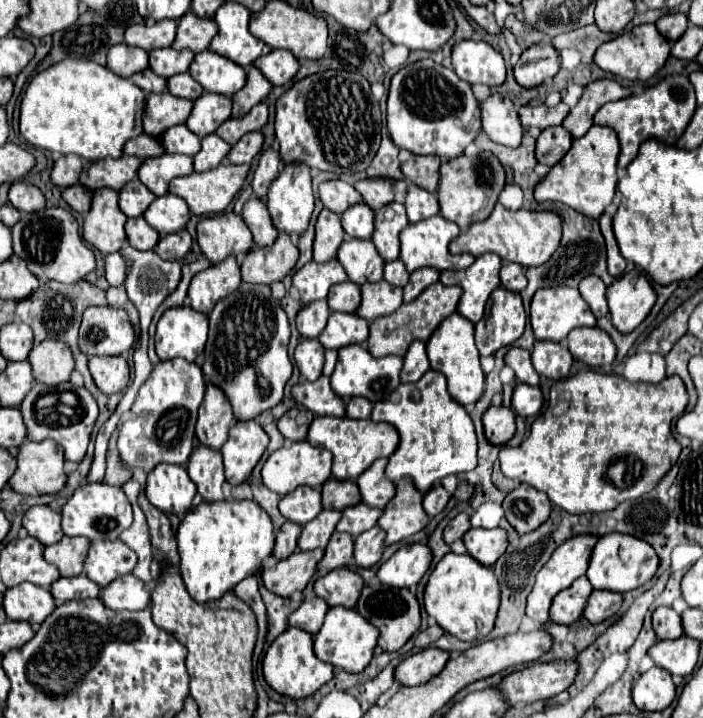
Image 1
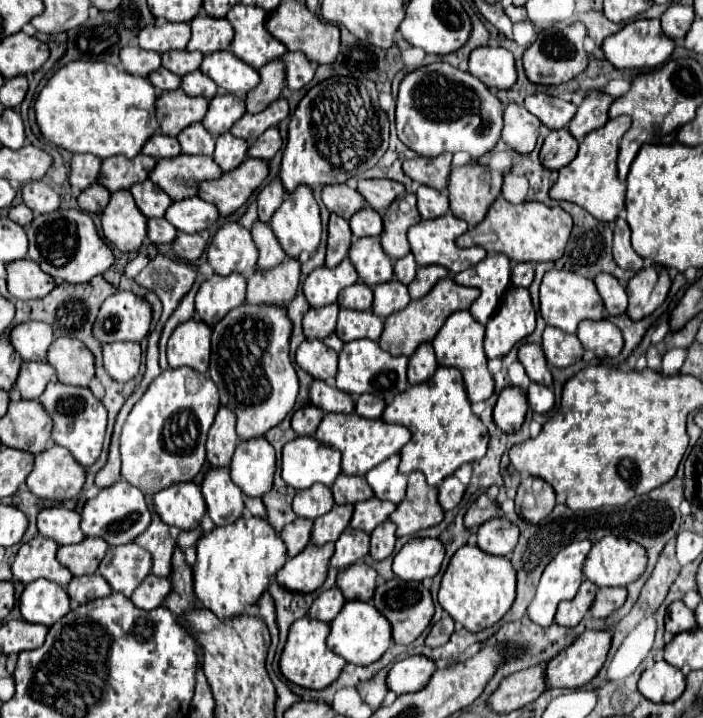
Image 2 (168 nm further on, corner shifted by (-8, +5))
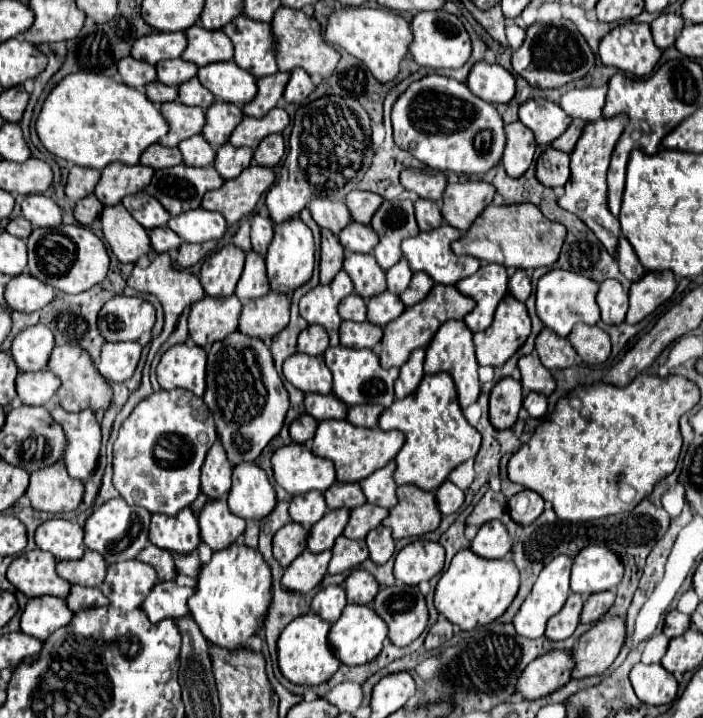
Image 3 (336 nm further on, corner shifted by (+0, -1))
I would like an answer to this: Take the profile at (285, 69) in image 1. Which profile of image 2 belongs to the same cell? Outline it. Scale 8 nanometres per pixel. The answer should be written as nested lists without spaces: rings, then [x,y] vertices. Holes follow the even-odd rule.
[[[285,53],[281,57],[287,67],[287,87],[291,91],[303,89],[307,83],[311,83],[315,75],[315,65],[303,55],[303,53]]]

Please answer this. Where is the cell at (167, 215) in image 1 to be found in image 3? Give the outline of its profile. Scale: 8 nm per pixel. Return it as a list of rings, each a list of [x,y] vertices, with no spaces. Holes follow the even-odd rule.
[[[201,207],[171,217],[167,225],[187,243],[203,243],[209,239],[219,239],[223,237],[227,227],[221,213],[205,211]]]

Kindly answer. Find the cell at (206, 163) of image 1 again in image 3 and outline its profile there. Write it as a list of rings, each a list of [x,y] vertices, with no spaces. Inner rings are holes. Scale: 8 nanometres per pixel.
[[[225,143],[217,149],[213,167],[223,179],[235,179],[243,167],[251,165],[253,151],[247,147],[233,147],[231,143]]]

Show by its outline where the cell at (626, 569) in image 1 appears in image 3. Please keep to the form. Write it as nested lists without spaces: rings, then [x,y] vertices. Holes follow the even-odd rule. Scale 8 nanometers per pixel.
[[[589,545],[573,559],[571,591],[583,597],[601,591],[615,591],[621,583],[625,567],[611,549],[603,545]]]

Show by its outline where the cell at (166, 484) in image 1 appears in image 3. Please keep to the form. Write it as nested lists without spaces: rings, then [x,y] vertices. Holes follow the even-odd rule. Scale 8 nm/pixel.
[[[185,507],[177,515],[151,515],[149,541],[161,549],[169,549],[173,553],[193,551],[199,543],[199,525],[195,513]]]

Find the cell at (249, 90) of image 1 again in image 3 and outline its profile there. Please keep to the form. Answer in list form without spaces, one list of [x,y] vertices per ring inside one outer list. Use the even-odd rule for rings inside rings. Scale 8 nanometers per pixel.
[[[283,71],[257,79],[257,95],[253,101],[243,105],[243,113],[249,117],[263,117],[269,109],[277,105],[287,81],[289,81],[289,73]]]

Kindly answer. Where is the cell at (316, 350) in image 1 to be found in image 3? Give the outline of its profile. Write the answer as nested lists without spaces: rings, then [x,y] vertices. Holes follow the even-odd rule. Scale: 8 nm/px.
[[[291,355],[283,363],[283,375],[303,393],[331,393],[331,373],[321,355]]]

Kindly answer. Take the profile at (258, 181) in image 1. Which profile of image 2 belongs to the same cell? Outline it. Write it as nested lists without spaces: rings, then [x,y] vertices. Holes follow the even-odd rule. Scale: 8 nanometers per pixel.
[[[275,179],[275,181],[271,181],[269,185],[263,187],[263,191],[257,197],[257,207],[259,207],[259,219],[261,219],[261,223],[269,223],[271,215],[283,203],[285,195],[287,193],[285,193],[285,189],[283,189],[283,185],[281,185],[279,179]]]

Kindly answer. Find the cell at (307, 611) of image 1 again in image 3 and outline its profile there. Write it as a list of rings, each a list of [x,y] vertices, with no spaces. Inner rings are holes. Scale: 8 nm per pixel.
[[[331,585],[321,589],[311,603],[311,611],[317,613],[319,617],[323,617],[329,623],[335,623],[337,617],[341,615],[343,607],[347,605],[345,601],[345,591],[341,585]]]

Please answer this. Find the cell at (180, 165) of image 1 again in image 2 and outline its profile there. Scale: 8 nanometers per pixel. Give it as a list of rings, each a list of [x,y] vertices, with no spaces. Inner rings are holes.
[[[177,155],[171,159],[159,159],[149,179],[159,185],[173,201],[195,197],[199,183],[213,181],[223,175],[213,157],[205,155]]]

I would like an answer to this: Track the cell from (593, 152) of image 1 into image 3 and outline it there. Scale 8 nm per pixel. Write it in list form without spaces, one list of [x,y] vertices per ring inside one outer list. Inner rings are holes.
[[[615,115],[611,119],[593,121],[585,127],[583,135],[579,137],[579,141],[571,153],[571,177],[565,183],[565,193],[557,199],[561,209],[565,209],[585,221],[585,225],[597,235],[597,239],[605,245],[605,249],[613,257],[615,257],[621,227],[619,227],[619,219],[607,207],[607,167],[609,167],[609,157],[613,153],[613,147],[617,143],[617,139],[621,137],[625,125],[627,125],[627,117]]]

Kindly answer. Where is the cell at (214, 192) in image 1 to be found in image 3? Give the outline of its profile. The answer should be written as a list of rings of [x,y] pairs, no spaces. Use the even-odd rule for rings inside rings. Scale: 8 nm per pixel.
[[[249,165],[239,177],[225,181],[215,191],[205,193],[201,207],[207,211],[219,211],[229,225],[237,223],[255,209],[259,197],[271,187],[273,179],[273,169]]]

